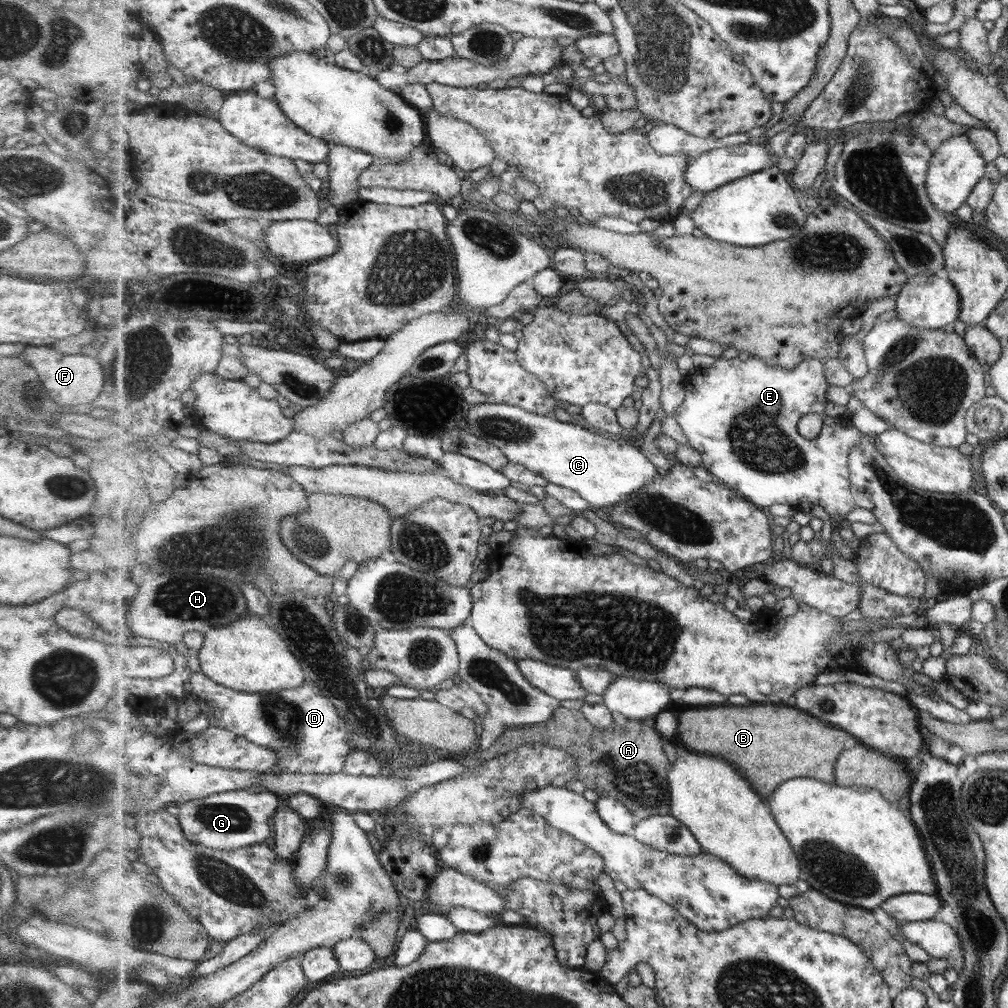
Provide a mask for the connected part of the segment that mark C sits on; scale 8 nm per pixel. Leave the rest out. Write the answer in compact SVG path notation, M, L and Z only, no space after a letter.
M492 401L473 405L468 410L465 420L469 432L500 448L510 463L525 466L537 475L543 476L549 483L576 490L590 502L594 510L612 507L632 497L636 490L643 489L662 474L662 471L645 456L638 443L629 445L623 441L613 441L575 423L561 422L549 415L535 414L517 406Z

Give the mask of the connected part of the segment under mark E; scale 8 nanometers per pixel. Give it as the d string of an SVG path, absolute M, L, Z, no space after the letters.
M737 357L731 360L719 358L717 363L711 366L711 368L697 368L693 374L689 373L689 376L686 375L685 401L681 403L681 407L677 409L674 418L683 430L689 444L703 455L702 467L711 473L718 482L724 483L731 489L739 491L749 502L753 502L753 504L761 508L767 508L767 506L773 506L773 504L788 504L798 509L799 504L803 504L803 502L810 502L812 505L819 504L829 514L831 526L833 527L834 533L836 533L840 528L840 520L838 518L840 518L840 516L847 518L847 514L853 512L857 507L856 499L852 493L852 474L849 470L848 461L850 452L854 449L854 446L858 446L861 439L864 438L864 433L861 432L859 428L855 428L846 416L833 417L828 415L825 415L823 430L819 438L805 438L805 436L798 431L798 424L803 416L811 413L823 414L823 412L825 412L825 406L827 406L828 403L828 388L828 375L825 371L824 362L816 359L801 363L801 365L797 366L793 371L785 371L785 368L779 367L779 365L769 365L769 363L765 363L765 360L754 357L751 357L745 362L741 362Z

